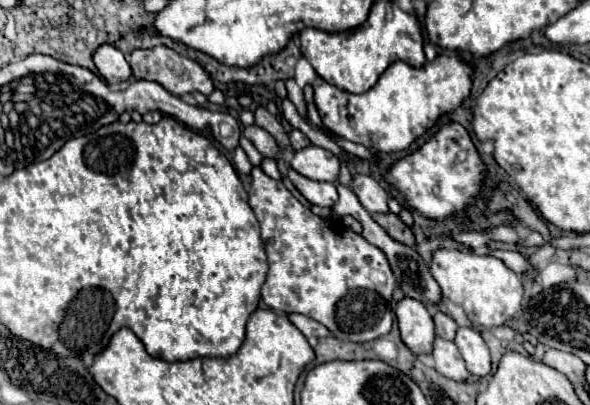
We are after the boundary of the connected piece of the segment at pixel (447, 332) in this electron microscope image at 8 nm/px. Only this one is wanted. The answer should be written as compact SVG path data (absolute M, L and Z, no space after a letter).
M437 312L433 316L433 320L435 320L435 332L437 332L437 336L441 336L445 340L453 340L453 336L455 336L455 332L459 328L457 322L451 316L443 314L443 312Z

